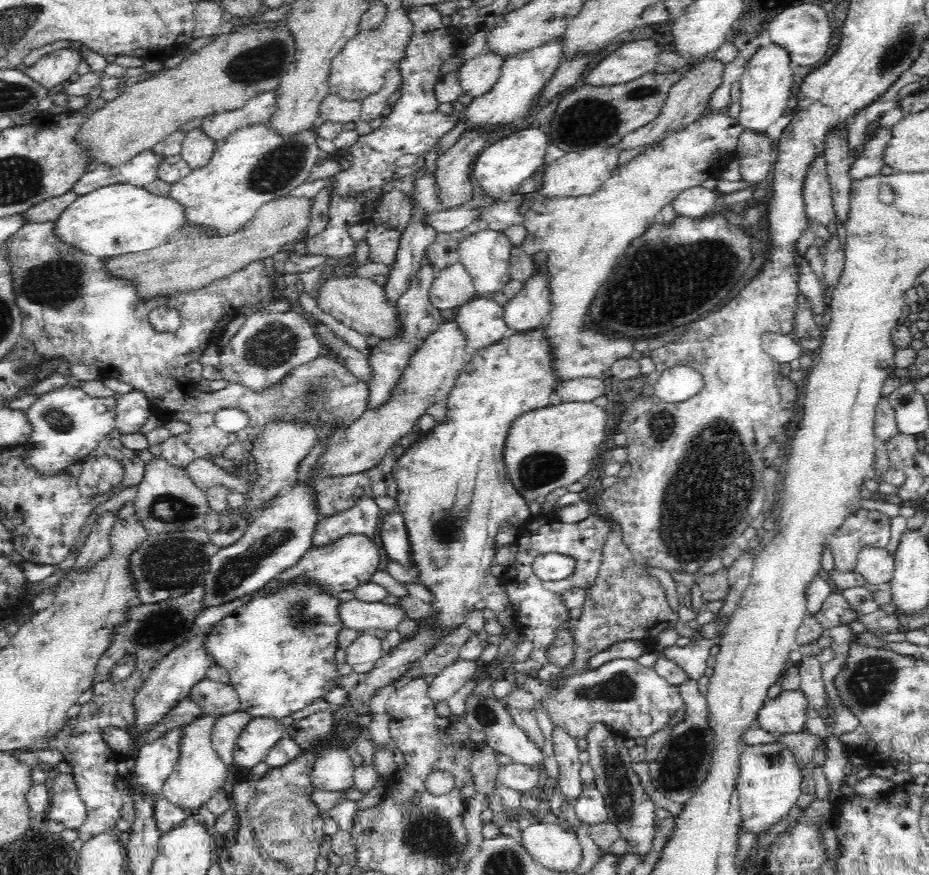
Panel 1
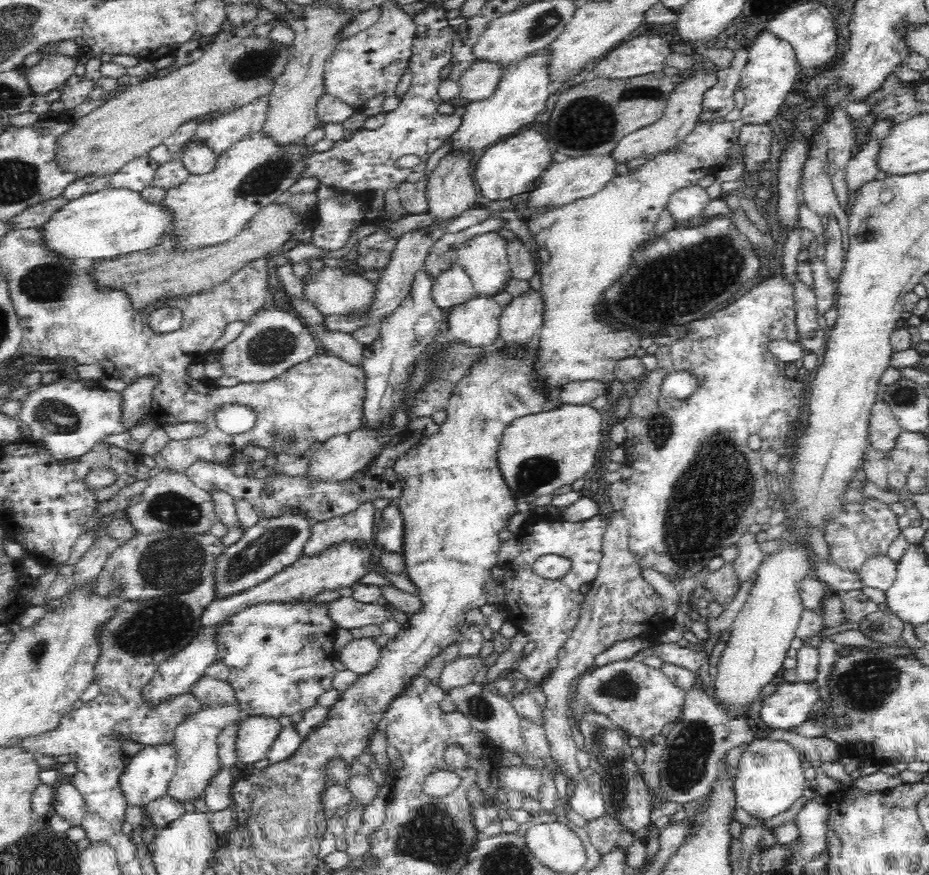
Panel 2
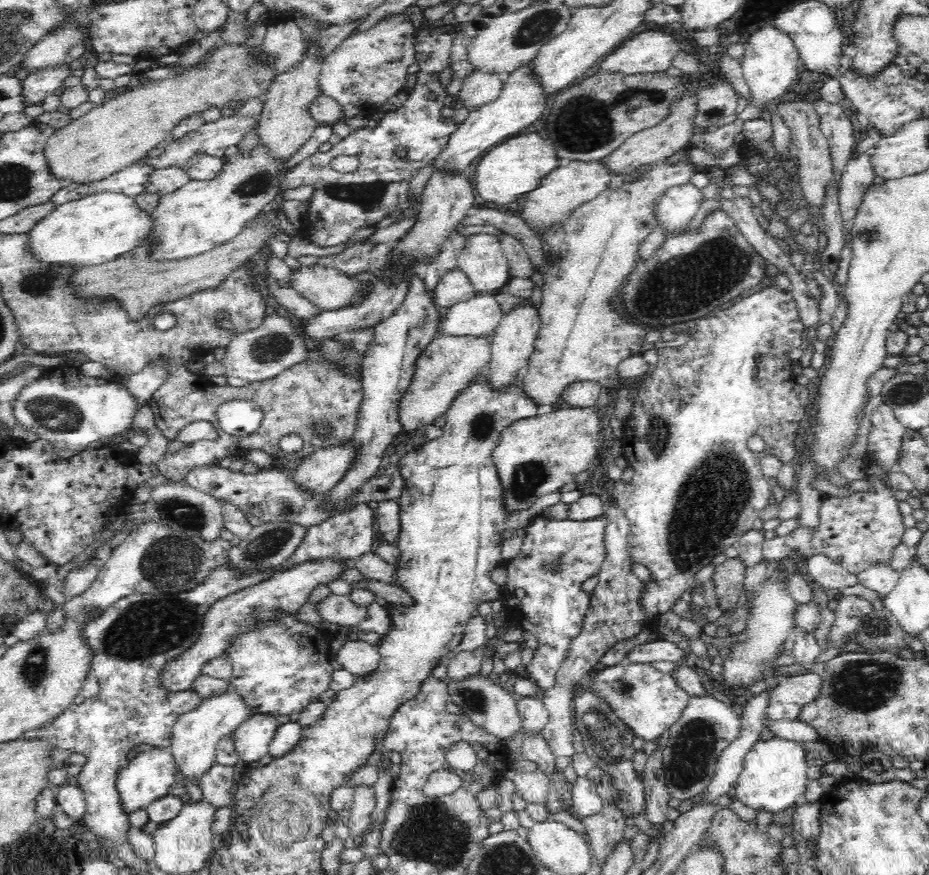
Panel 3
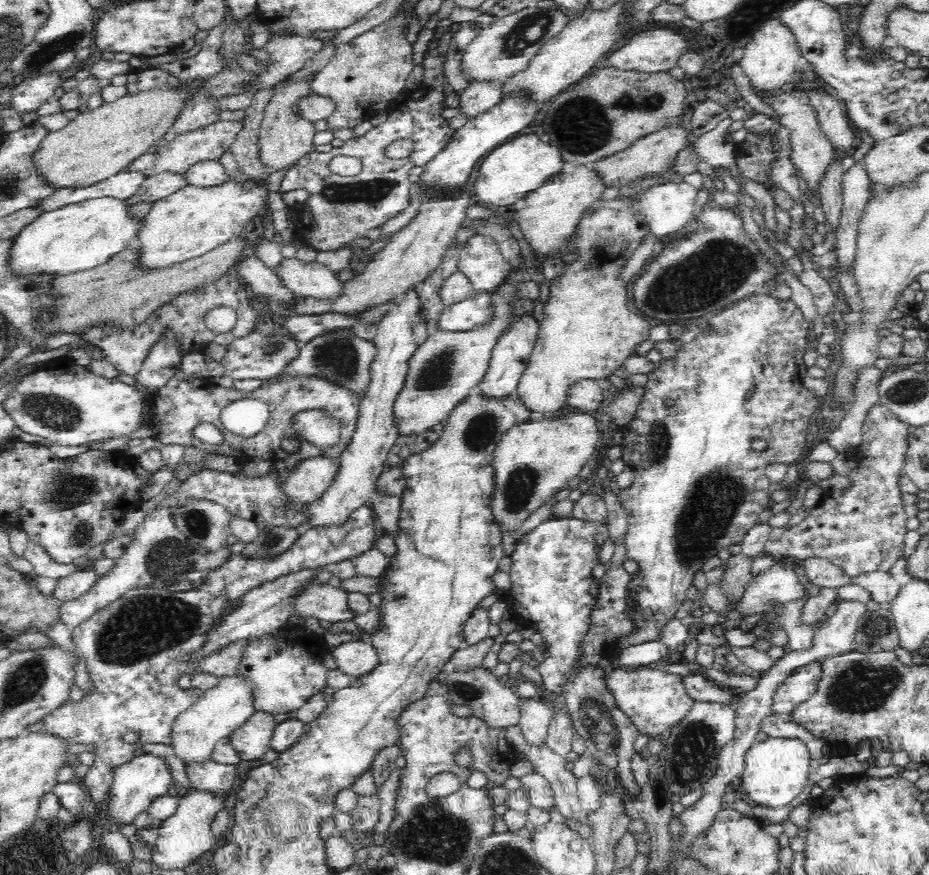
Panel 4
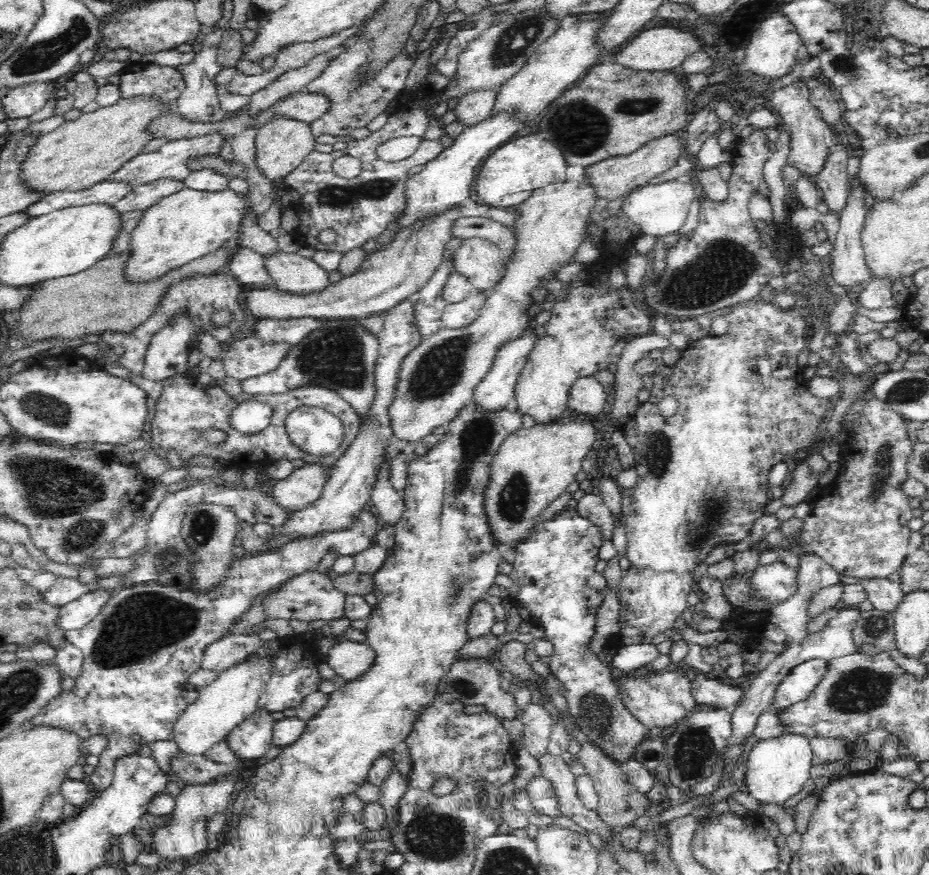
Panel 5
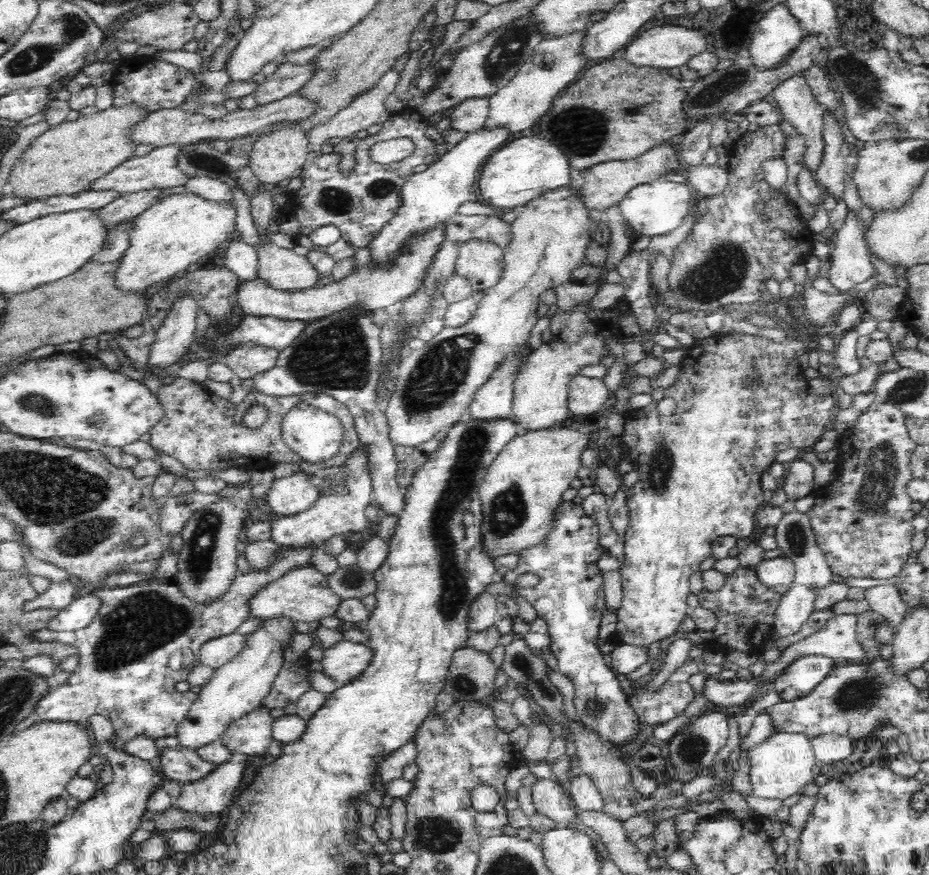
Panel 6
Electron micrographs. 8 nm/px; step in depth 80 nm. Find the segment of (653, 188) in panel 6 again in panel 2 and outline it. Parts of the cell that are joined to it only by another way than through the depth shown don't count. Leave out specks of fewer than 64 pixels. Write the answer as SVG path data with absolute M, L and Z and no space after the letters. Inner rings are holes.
M688 186L676 191L668 200L666 210L674 218L675 224L694 222L702 210L710 204L710 196L702 186Z

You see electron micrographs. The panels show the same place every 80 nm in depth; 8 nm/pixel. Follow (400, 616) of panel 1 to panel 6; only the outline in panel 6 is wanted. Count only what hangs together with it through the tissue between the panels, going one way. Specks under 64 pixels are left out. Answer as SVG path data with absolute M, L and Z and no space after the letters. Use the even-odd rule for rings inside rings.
M310 566L294 570L262 590L251 602L250 616L262 620L287 618L294 622L302 620L308 623L314 621L328 623L331 619L336 619L342 600L329 588L326 575L316 567Z

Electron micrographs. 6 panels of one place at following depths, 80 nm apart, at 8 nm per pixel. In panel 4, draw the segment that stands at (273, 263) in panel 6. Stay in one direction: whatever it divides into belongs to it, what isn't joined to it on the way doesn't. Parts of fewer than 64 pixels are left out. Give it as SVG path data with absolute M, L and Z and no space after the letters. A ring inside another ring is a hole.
M298 257L285 259L278 270L274 270L284 286L303 298L334 302L344 294L344 282L336 271L314 261L306 264Z

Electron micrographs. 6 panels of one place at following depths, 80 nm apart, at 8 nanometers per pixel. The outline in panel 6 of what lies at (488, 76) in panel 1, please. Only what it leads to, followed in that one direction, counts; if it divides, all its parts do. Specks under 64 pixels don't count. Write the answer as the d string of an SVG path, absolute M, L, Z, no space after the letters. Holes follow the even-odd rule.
M475 96L461 100L448 112L451 127L470 132L485 126L490 109L490 96Z

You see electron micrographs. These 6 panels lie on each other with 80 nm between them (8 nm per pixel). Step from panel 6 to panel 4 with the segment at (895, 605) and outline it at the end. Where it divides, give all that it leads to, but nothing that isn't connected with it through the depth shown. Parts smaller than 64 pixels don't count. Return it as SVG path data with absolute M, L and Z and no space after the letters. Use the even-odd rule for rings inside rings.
M868 571L852 577L852 583L866 588L872 594L872 599L881 606L892 602L900 590L900 584L890 571Z

